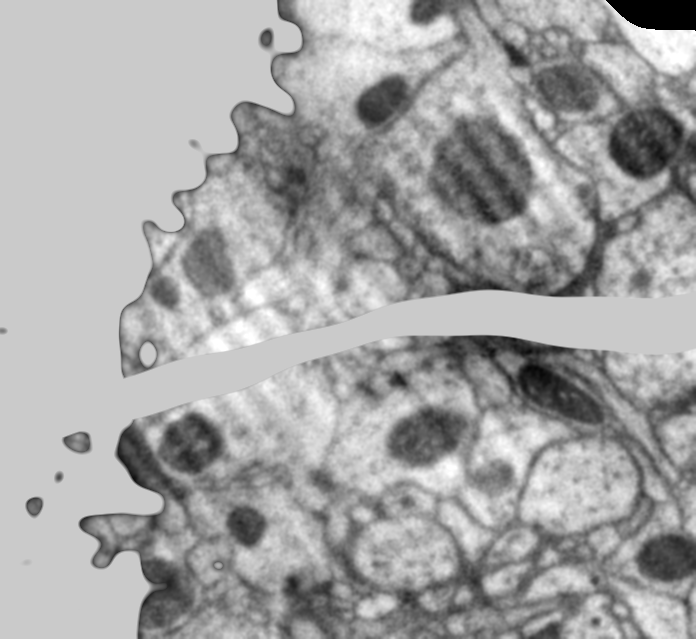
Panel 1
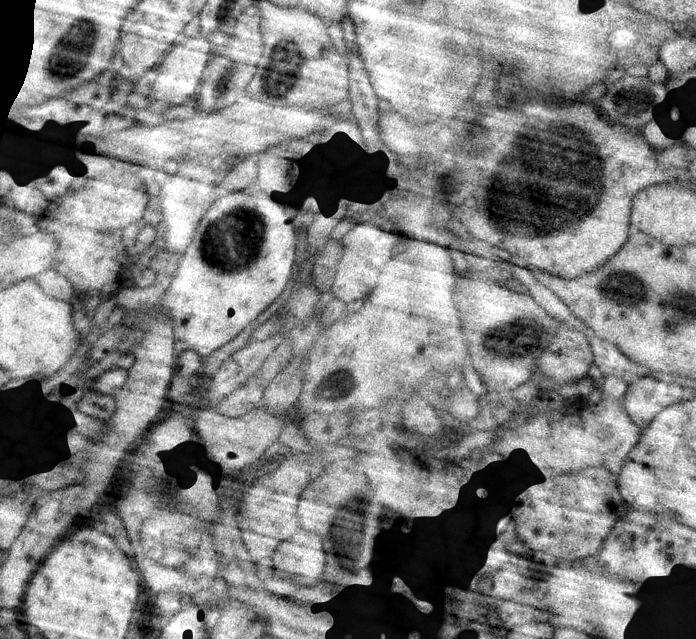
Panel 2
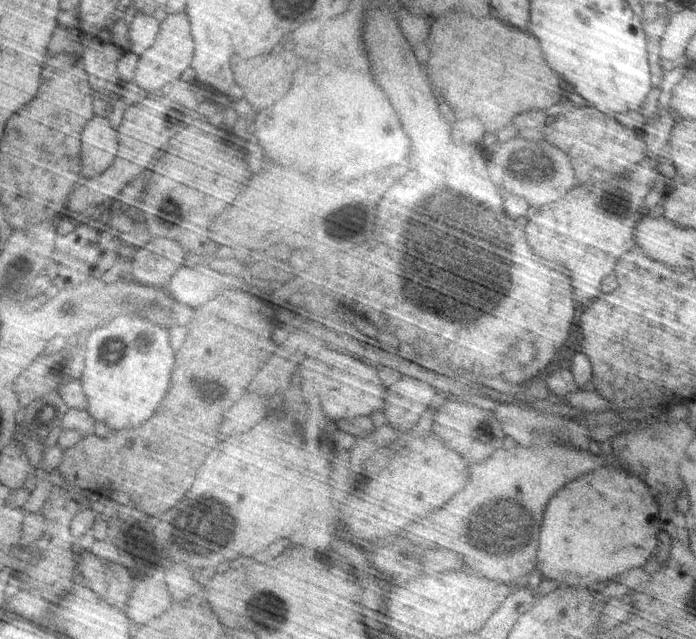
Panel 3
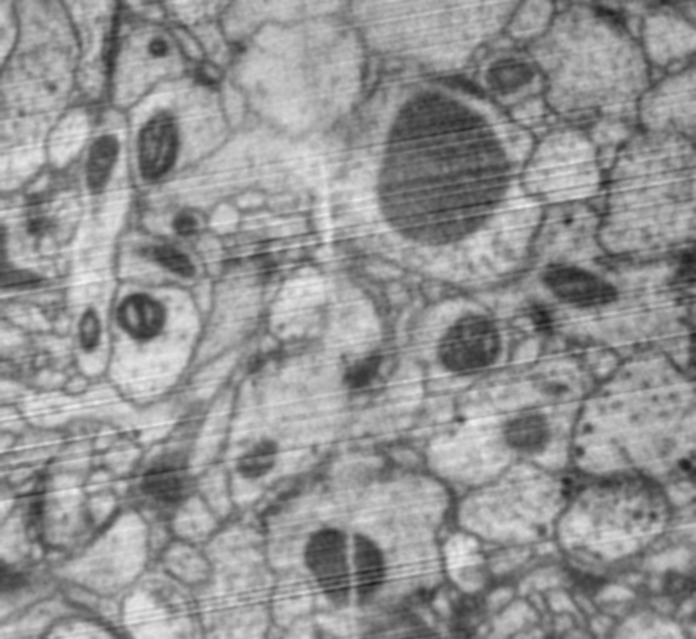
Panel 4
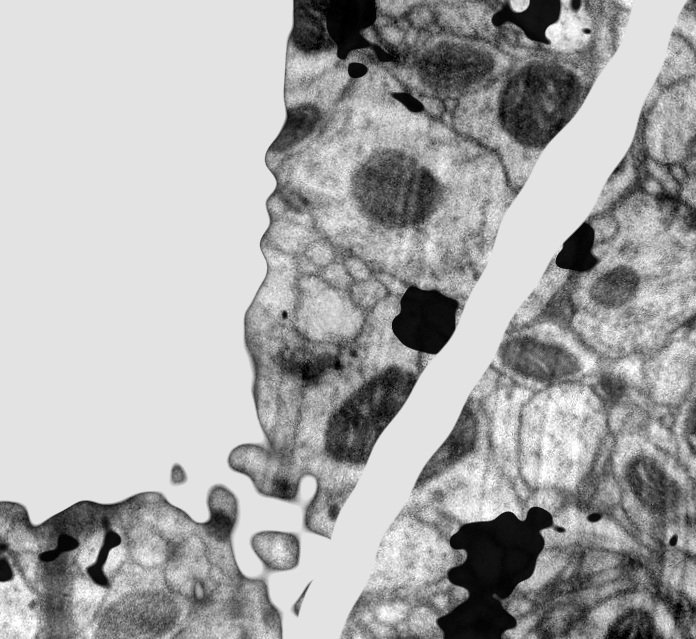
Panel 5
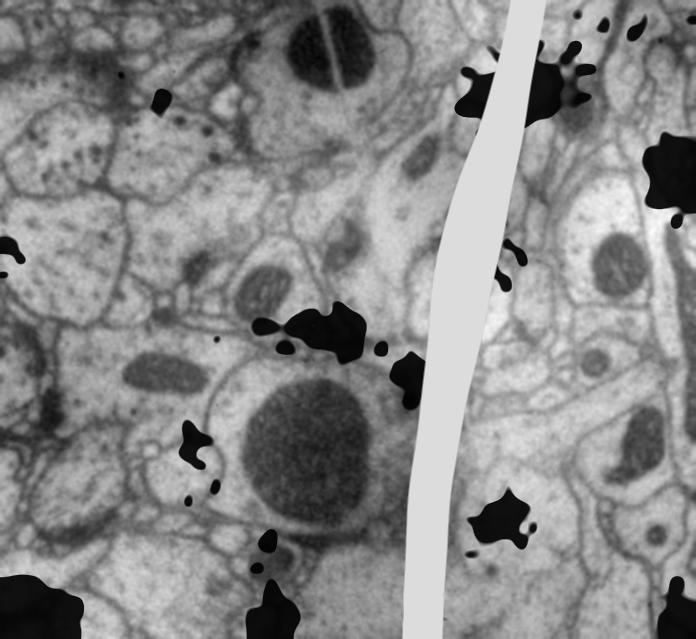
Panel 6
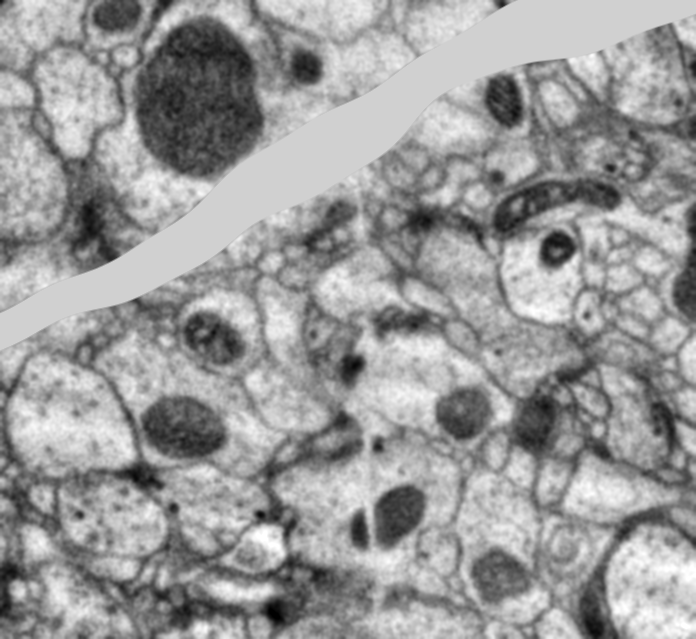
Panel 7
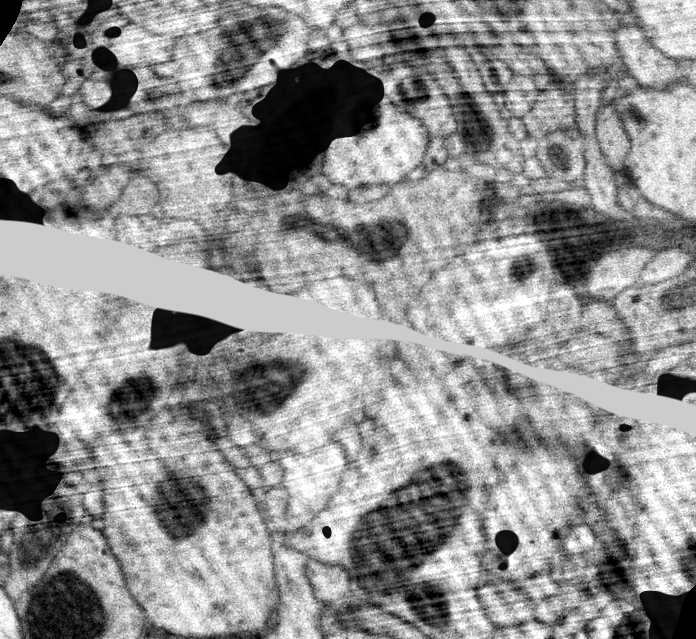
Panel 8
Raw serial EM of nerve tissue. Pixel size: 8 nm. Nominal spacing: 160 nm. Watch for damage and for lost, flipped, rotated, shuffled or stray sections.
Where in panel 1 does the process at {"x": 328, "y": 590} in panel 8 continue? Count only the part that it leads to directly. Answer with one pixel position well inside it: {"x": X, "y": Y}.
{"x": 492, "y": 388}

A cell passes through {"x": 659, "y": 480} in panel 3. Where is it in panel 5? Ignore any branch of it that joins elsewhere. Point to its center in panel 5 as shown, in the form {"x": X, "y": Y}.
{"x": 669, "y": 370}

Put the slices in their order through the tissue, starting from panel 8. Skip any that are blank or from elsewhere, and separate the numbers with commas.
8, 5, 1, 3, 7, 4, 6, 2

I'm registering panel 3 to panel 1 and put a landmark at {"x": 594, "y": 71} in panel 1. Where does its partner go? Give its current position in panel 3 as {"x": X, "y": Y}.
{"x": 564, "y": 138}

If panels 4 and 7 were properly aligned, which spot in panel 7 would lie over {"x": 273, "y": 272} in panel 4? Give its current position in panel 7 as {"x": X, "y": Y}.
{"x": 420, "y": 252}

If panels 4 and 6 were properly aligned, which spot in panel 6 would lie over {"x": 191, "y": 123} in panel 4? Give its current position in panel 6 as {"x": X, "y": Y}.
{"x": 609, "y": 471}

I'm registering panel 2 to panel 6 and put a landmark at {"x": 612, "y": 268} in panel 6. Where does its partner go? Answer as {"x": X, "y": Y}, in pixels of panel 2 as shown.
{"x": 238, "y": 234}

